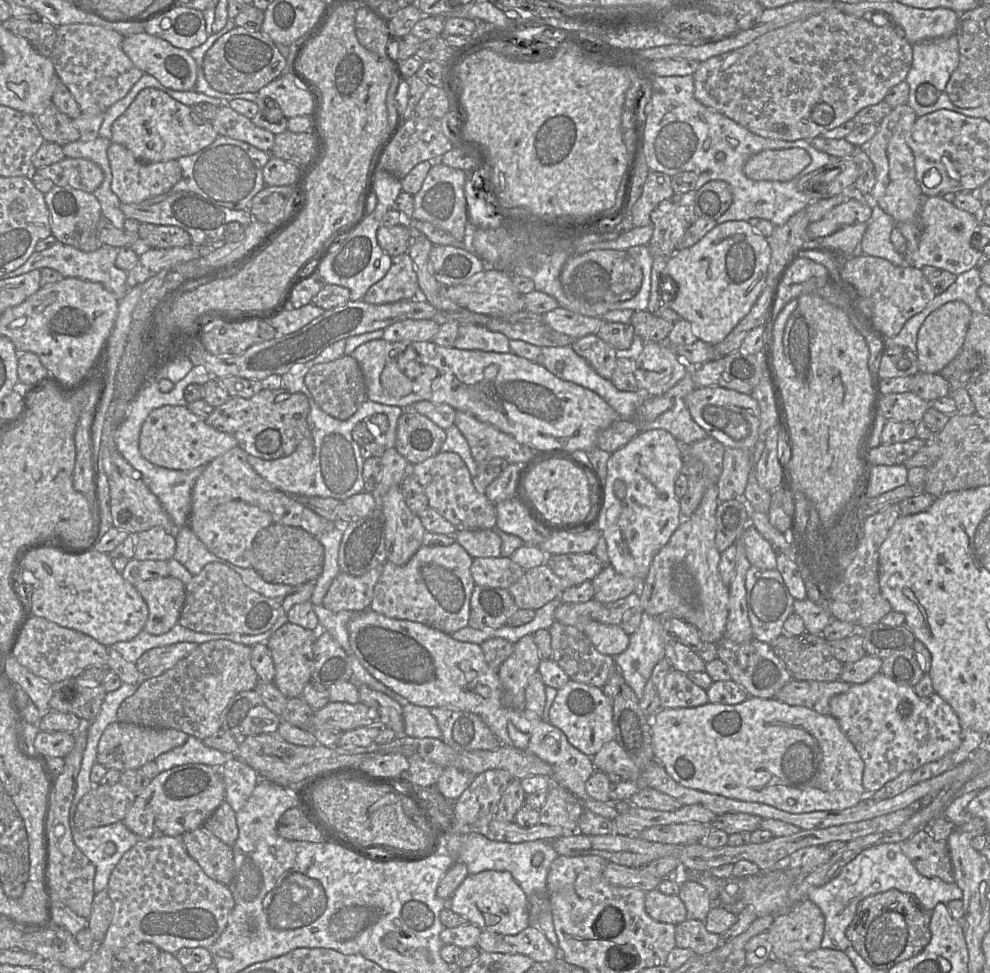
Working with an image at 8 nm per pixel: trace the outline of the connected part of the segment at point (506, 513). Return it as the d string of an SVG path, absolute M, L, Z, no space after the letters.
M514 497L495 504L496 526L507 534L519 537L523 545L539 546L550 533L535 522Z

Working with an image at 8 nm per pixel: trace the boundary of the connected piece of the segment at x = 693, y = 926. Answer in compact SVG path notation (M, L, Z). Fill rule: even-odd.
M687 919L676 925L676 947L690 949L694 956L706 956L721 944L721 936L710 933L704 922Z

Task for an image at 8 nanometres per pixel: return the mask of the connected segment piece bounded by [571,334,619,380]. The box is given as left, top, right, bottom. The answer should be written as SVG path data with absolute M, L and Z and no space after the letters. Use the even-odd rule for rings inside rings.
M596 334L575 339L571 344L574 352L583 357L603 378L610 380L615 368L618 351Z

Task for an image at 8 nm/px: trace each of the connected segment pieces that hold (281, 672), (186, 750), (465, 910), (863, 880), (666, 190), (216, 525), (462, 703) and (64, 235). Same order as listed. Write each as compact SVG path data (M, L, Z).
M288 621L266 642L275 669L273 684L288 699L301 697L305 685L311 680L317 635L317 631L305 629Z
M189 735L183 745L160 754L155 761L161 772L188 763L206 764L220 769L229 756L231 755L210 748L203 743L203 740Z
M484 870L467 875L450 897L447 907L481 930L515 935L531 925L528 898L508 871Z
M885 843L872 846L859 853L846 864L840 873L823 886L810 889L806 898L812 901L824 916L824 933L821 948L845 951L851 947L846 929L851 923L857 906L866 897L896 889L917 897L920 903L932 911L938 903L947 904L962 900L963 892L954 883L945 883L939 878L927 878L918 873L902 851L902 843Z
M649 172L643 185L640 198L632 207L634 227L644 227L652 224L650 215L657 205L674 194L671 177L662 172Z
M240 500L217 506L207 519L189 518L188 526L205 547L215 556L241 568L252 568L253 541L264 528L273 524L270 513Z
M371 609L356 614L348 624L350 645L361 665L386 687L408 702L427 708L448 708L477 714L503 746L530 752L553 768L551 783L570 791L583 804L584 809L614 820L620 813L611 799L604 803L592 799L586 791L586 782L596 771L592 758L572 746L559 728L544 722L527 709L514 709L505 704L504 691L495 671L487 664L479 644L462 642L451 635L427 625L409 620L398 620L381 615Z
M54 185L45 194L45 202L50 213L51 233L57 241L84 252L95 251L101 247L98 223L102 218L102 211L93 193Z

